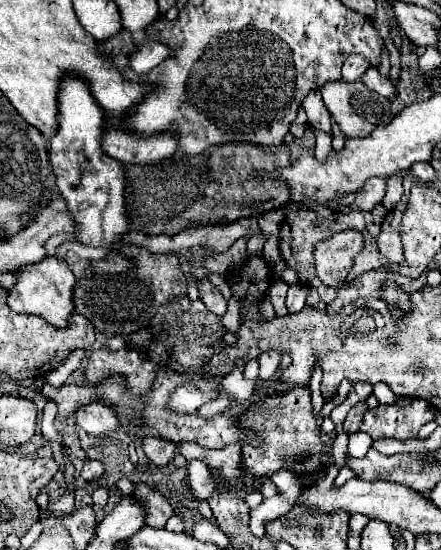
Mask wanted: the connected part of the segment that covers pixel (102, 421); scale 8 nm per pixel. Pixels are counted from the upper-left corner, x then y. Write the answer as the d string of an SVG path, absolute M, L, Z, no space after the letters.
M94 403L94 405L86 405L86 409L78 409L76 421L86 433L92 435L106 435L122 427L116 413L102 403Z

